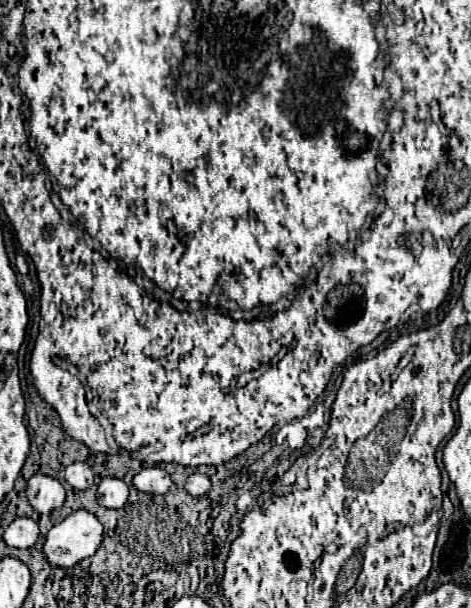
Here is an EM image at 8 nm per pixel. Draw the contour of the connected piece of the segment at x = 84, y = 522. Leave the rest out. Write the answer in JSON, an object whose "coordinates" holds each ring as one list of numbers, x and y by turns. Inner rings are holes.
{"coordinates":[[76,510,70,516,66,516,60,524,54,524,46,538,44,538,44,556,48,558,50,564,60,566,60,568,72,568,80,560,92,556,102,542,102,524,94,514,88,510]]}

